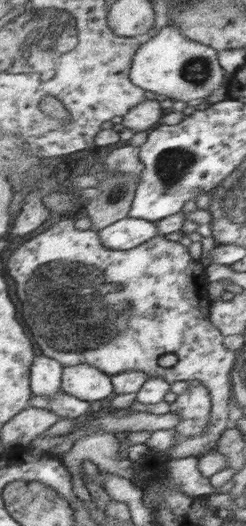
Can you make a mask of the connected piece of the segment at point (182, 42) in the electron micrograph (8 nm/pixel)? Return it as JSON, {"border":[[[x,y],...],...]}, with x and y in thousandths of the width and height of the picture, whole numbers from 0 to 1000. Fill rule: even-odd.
{"border":[[[679,48],[561,89],[528,131],[528,152],[589,173],[715,192],[801,196],[882,175],[911,156],[886,93],[764,72],[728,53]]]}

